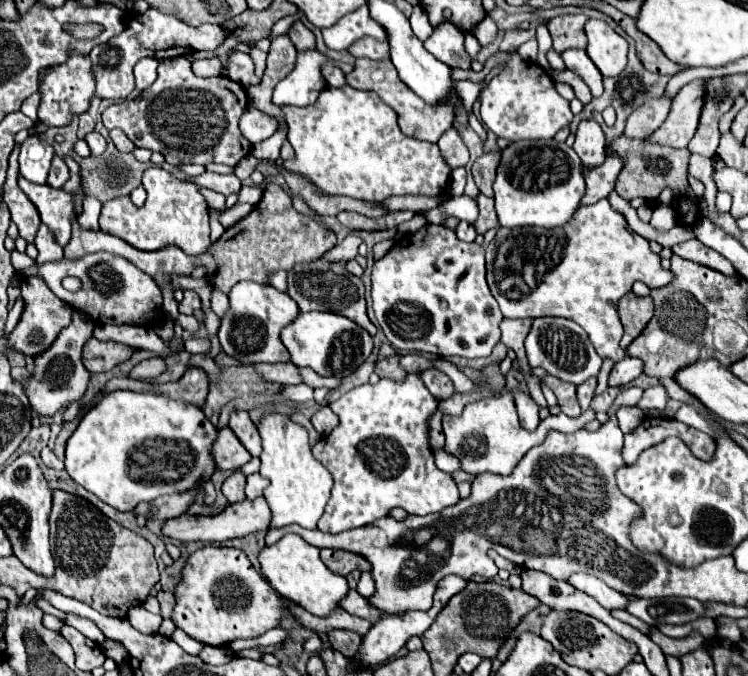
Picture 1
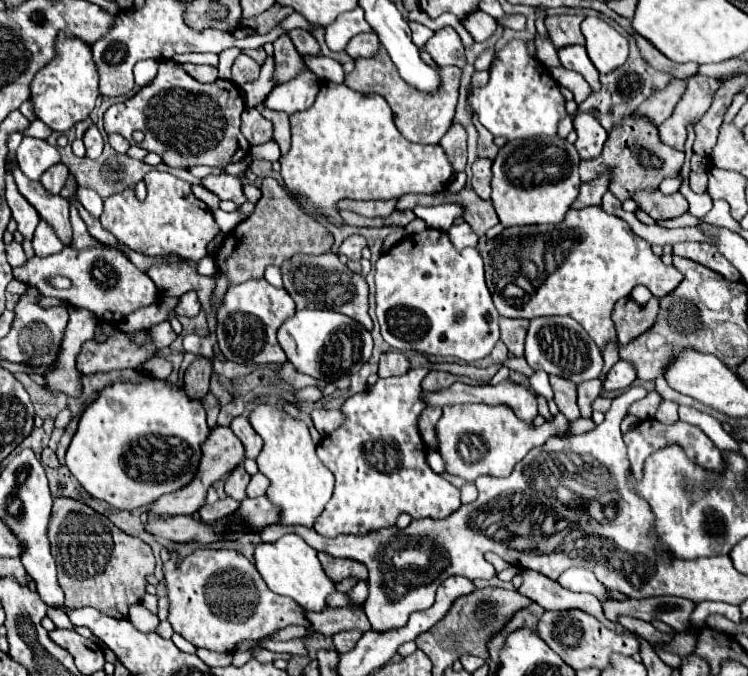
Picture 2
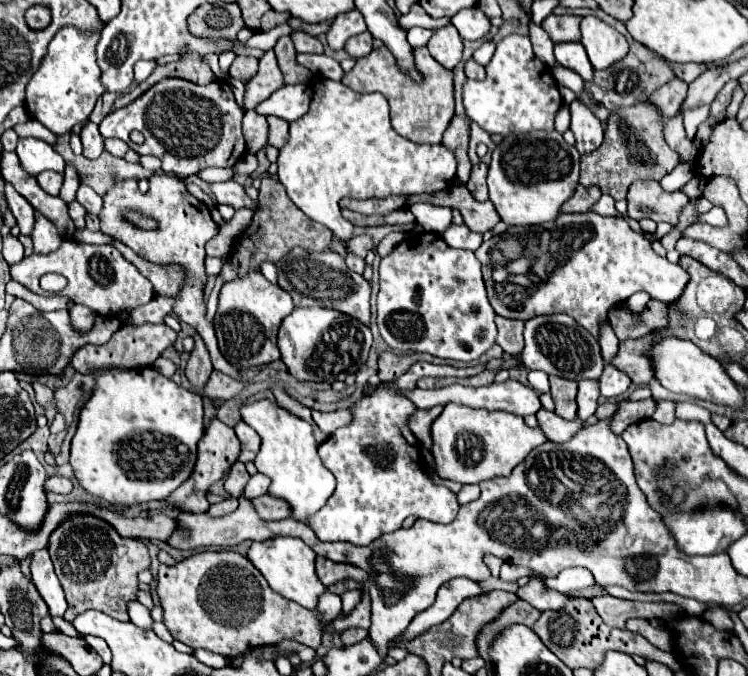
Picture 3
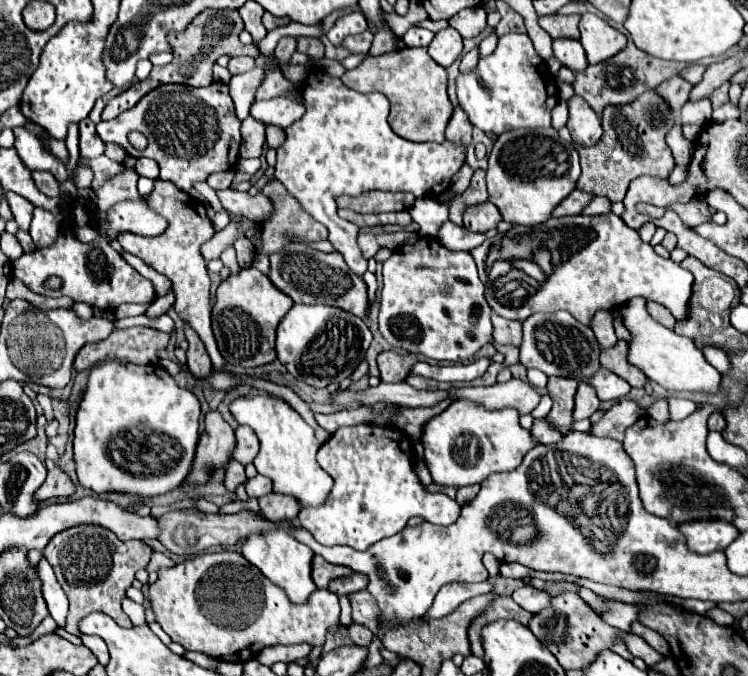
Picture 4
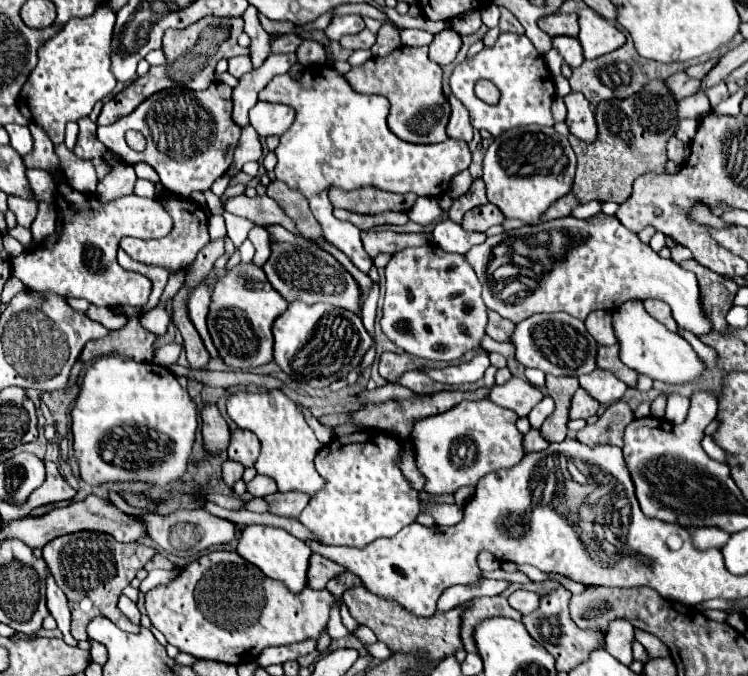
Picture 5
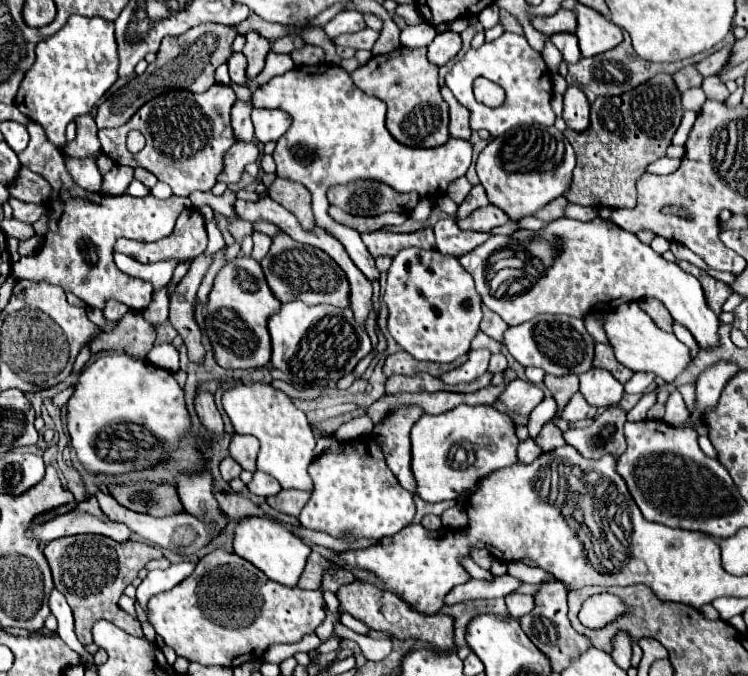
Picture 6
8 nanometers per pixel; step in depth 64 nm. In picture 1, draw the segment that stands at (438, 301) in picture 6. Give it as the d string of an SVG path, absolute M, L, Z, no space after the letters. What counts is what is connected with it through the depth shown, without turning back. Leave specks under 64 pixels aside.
M426 224L424 228L402 236L394 248L372 266L372 308L390 344L396 350L428 352L434 356L490 356L492 348L500 342L498 326L504 316L486 284L484 258L482 246L458 240L456 232L446 226Z

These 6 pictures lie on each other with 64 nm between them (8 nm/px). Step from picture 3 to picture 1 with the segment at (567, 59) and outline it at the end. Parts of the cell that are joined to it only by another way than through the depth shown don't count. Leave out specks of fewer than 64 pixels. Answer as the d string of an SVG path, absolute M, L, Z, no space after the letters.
M576 48L568 50L562 54L562 60L568 70L578 74L588 84L588 88L592 90L592 96L598 98L604 92L602 76L600 72L596 72L596 68L592 68L592 60L588 60L588 54L584 50L576 50Z

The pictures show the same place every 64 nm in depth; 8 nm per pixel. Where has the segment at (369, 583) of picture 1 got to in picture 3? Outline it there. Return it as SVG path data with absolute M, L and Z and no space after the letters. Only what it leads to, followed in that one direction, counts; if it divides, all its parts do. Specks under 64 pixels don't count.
M356 588L356 590L346 590L346 592L342 594L342 600L344 600L342 612L348 614L348 612L360 602L360 598L362 598L362 590L360 590L360 588Z

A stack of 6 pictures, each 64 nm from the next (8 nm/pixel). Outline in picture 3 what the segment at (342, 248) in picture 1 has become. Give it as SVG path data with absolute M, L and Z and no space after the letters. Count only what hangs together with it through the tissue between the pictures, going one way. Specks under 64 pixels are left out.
M362 234L362 236L352 236L352 238L346 242L346 252L352 252L352 254L358 256L358 258L364 258L370 248L372 248L372 238L366 236L366 234Z

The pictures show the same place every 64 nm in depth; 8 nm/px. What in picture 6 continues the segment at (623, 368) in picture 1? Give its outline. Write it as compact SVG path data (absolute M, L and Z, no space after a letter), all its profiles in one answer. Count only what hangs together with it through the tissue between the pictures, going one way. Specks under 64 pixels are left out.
M592 368L590 372L580 374L579 383L579 391L584 394L588 404L598 408L618 404L624 394L624 386L608 370L602 368Z

